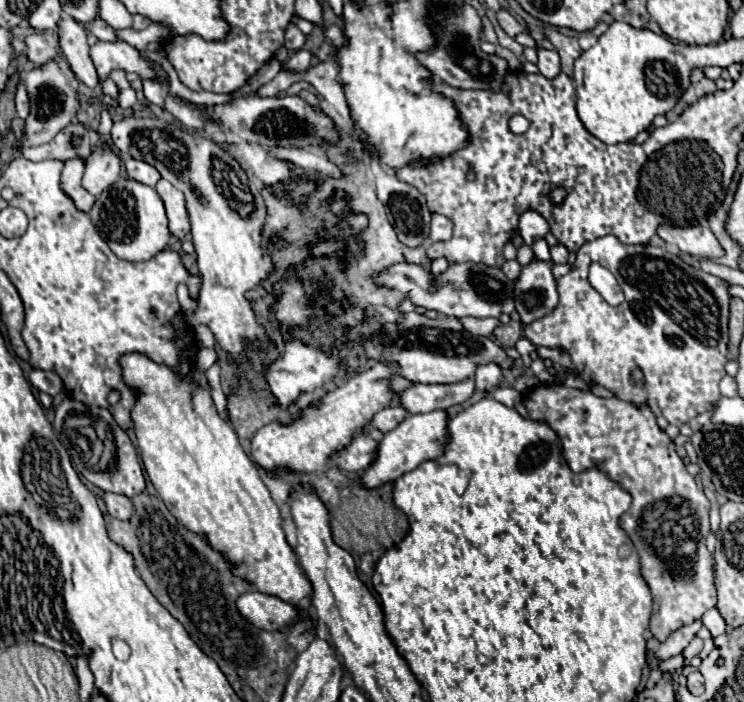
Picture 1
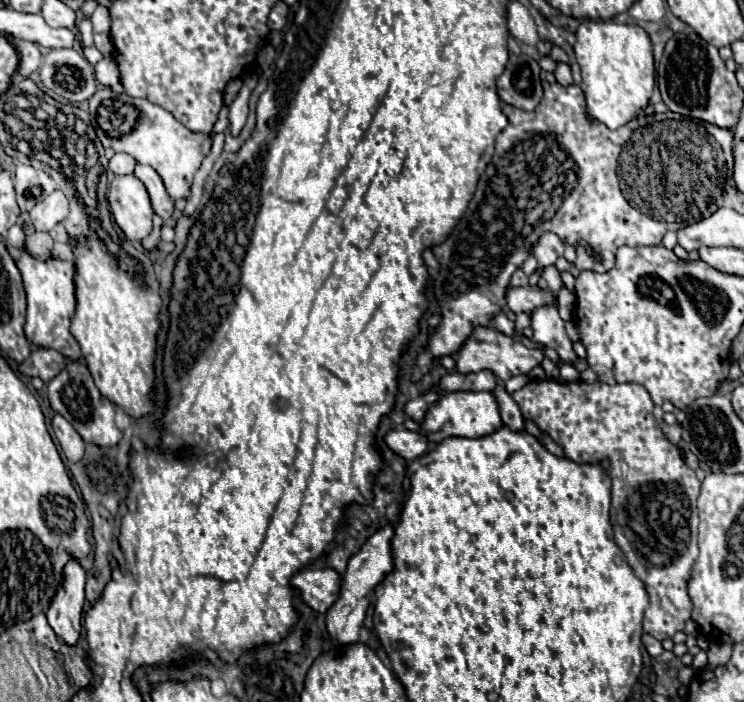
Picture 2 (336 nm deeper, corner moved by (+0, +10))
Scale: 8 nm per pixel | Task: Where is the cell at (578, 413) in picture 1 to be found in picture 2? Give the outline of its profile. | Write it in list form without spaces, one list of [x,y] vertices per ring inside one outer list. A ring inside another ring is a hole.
[[[542,380],[542,382],[528,382],[524,388],[516,390],[512,394],[512,398],[516,400],[516,404],[520,406],[522,410],[522,416],[524,418],[530,418],[536,422],[536,426],[544,432],[550,434],[550,438],[564,448],[564,454],[566,458],[574,460],[574,462],[580,462],[580,464],[604,464],[606,470],[608,470],[608,476],[612,478],[612,510],[610,510],[610,520],[616,528],[616,544],[624,550],[626,558],[628,558],[628,564],[632,566],[634,574],[644,582],[648,594],[650,594],[650,606],[644,614],[644,632],[654,636],[656,640],[666,640],[666,638],[672,638],[678,630],[684,628],[684,622],[690,618],[690,612],[692,612],[692,600],[690,600],[690,594],[688,594],[688,582],[692,578],[692,566],[698,558],[698,510],[696,510],[696,500],[698,500],[698,494],[700,494],[700,480],[696,478],[694,470],[690,470],[684,460],[682,460],[682,454],[678,452],[676,446],[672,446],[666,436],[662,434],[662,430],[658,428],[656,420],[654,420],[654,402],[648,394],[648,390],[642,386],[642,384],[634,384],[634,382],[626,382],[626,384],[604,384],[604,382],[594,382],[594,384],[584,384],[584,382],[558,382],[558,380]]]

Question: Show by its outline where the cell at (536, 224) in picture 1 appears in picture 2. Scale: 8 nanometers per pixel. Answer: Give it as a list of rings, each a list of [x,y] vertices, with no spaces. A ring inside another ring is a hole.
[[[544,232],[532,248],[532,254],[538,260],[540,268],[554,264],[556,258],[562,256],[562,252],[564,252],[564,242],[554,232]]]

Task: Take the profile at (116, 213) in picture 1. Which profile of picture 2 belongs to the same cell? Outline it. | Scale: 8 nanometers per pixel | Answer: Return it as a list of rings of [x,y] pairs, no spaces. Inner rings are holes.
[[[116,176],[108,186],[108,204],[126,238],[144,240],[152,232],[152,202],[136,176]]]

